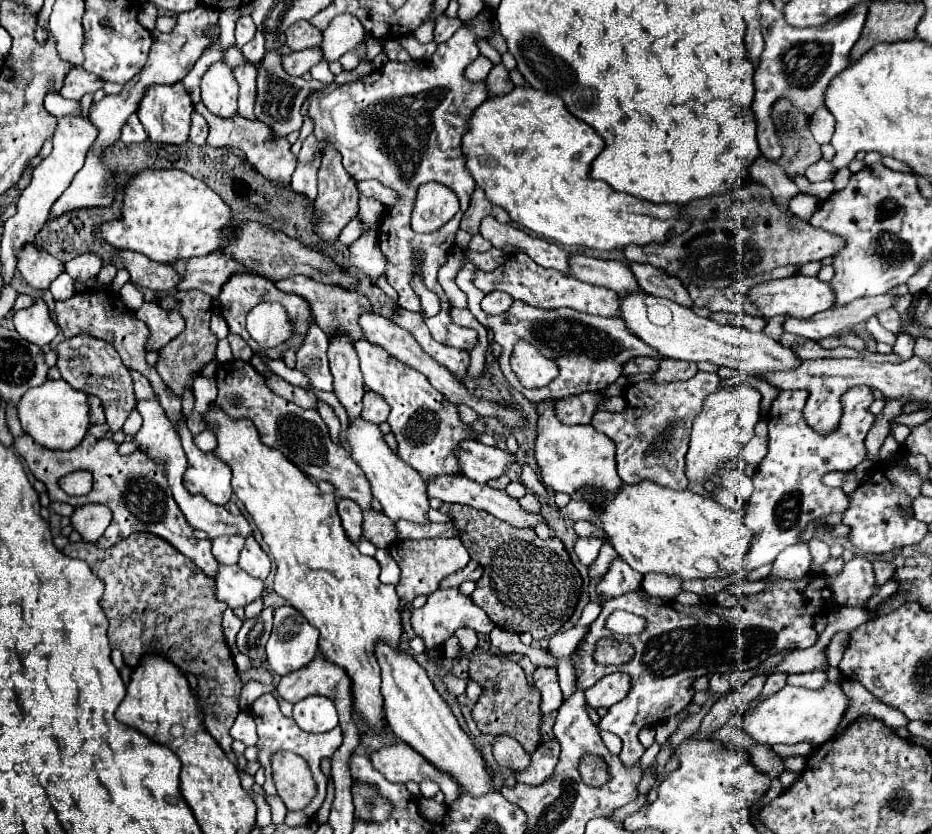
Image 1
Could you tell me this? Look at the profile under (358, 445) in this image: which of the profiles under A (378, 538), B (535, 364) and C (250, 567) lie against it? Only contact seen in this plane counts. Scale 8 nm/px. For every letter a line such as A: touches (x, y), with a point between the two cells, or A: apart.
A: touches (388, 516)
B: apart
C: apart

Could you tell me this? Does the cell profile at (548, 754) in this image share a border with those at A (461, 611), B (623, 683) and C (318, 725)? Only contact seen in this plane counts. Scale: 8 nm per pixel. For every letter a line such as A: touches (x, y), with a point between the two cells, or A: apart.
A: apart
B: apart
C: apart

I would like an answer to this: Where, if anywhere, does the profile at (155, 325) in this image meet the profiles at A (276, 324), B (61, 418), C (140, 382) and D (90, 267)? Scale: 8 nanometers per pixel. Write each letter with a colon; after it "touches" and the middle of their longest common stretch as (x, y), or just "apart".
A: apart
B: apart
C: apart
D: apart

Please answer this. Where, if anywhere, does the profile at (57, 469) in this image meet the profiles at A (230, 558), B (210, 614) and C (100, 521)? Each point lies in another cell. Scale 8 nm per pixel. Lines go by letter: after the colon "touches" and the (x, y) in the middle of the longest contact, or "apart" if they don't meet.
A: touches (213, 553)
B: touches (167, 542)
C: touches (104, 507)

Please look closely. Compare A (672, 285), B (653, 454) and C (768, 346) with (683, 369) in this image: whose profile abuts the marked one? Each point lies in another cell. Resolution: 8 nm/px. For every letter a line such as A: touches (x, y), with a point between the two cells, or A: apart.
A: apart
B: touches (674, 380)
C: touches (679, 359)

